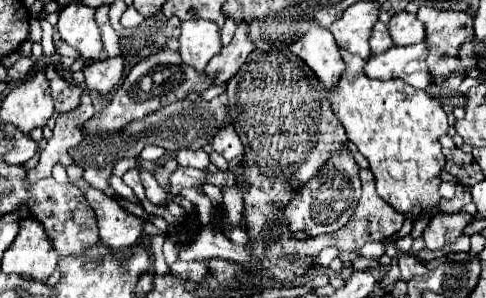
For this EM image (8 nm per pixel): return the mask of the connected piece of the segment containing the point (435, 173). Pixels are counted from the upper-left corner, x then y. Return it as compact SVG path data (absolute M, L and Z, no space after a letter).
M344 52L342 56L346 62L346 70L342 72L340 82L336 84L336 90L332 90L330 94L332 112L346 128L348 140L356 144L358 150L364 154L364 158L370 162L370 170L376 176L378 194L402 214L408 214L414 206L420 206L422 214L430 212L440 202L438 188L440 188L440 172L444 168L444 154L438 138L448 130L446 112L442 110L440 102L430 94L426 94L424 90L414 90L400 80L390 80L390 82L372 80L364 74L364 64L366 64L364 58L348 52Z

